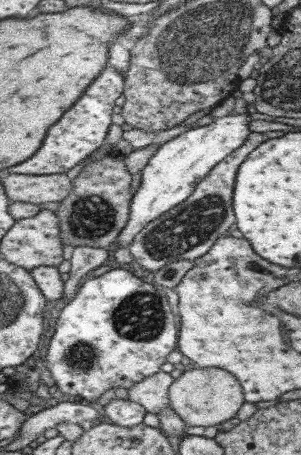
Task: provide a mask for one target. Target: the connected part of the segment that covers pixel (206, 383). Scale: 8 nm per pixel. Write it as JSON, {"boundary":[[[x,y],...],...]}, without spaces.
{"boundary":[[[215,367],[184,371],[168,387],[168,406],[193,427],[209,427],[227,421],[235,417],[243,402],[242,389],[235,376]]]}

